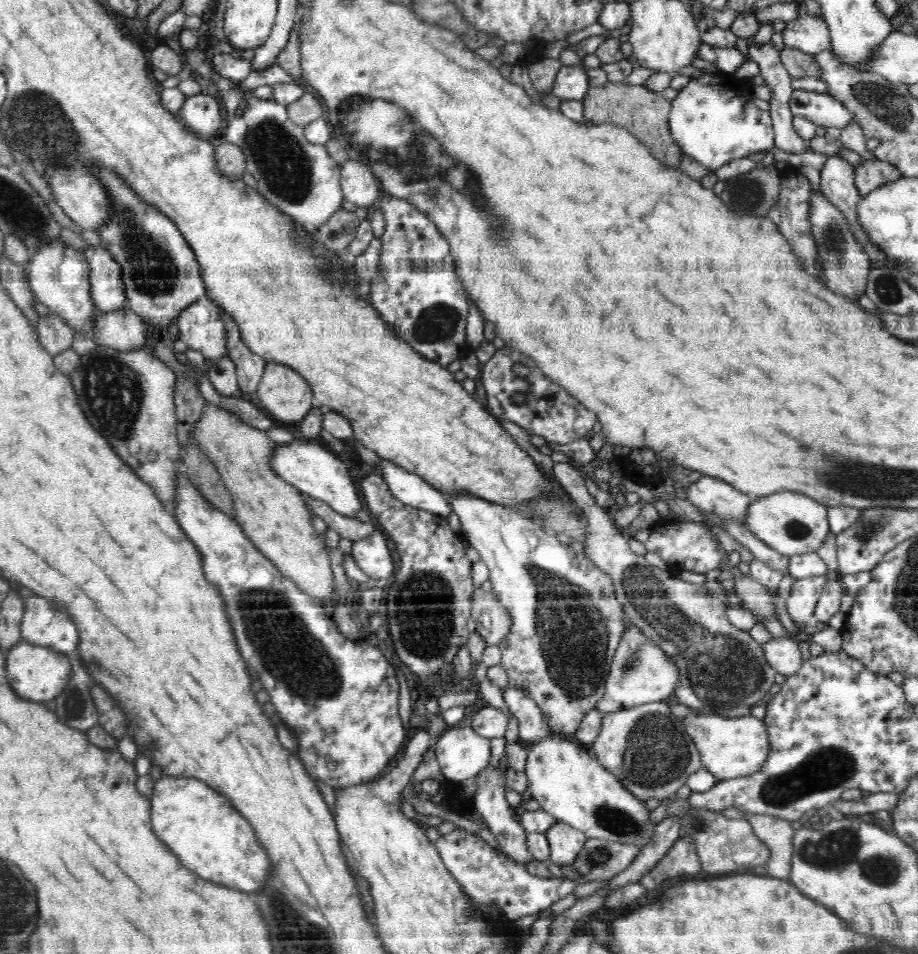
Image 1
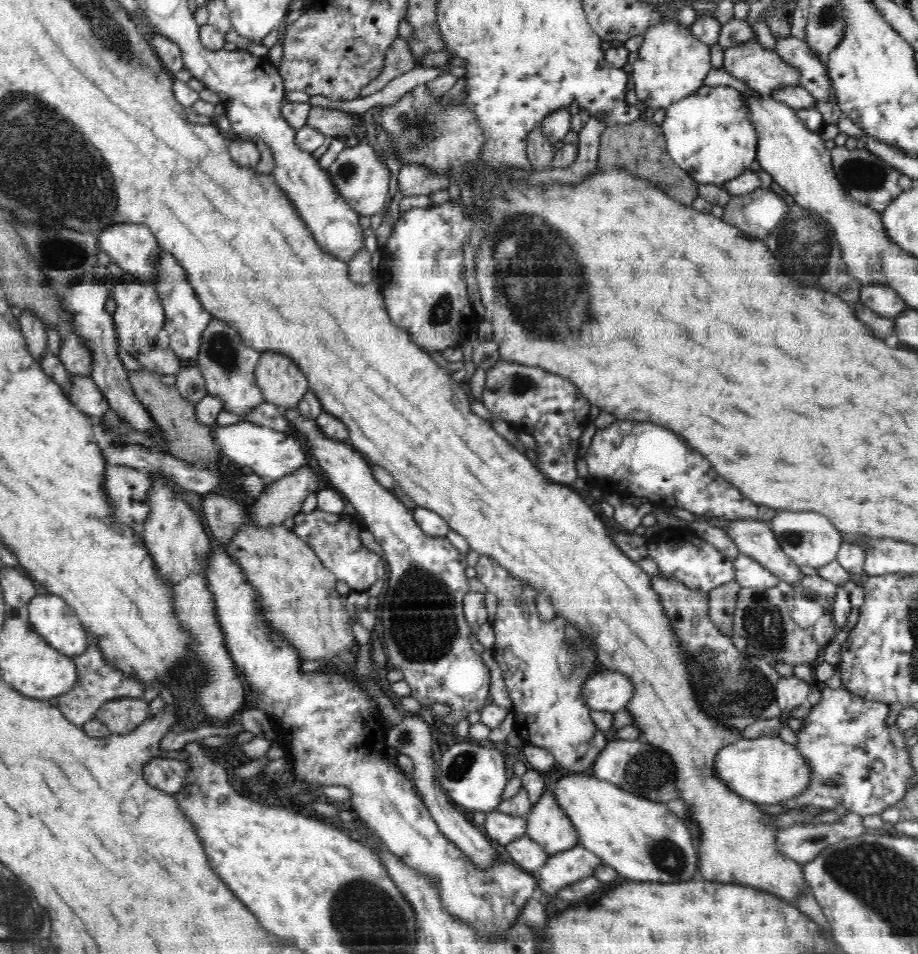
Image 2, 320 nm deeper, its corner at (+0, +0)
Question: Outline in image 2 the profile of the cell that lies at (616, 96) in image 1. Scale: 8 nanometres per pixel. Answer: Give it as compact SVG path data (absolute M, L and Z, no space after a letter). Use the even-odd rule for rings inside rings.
M640 118L626 123L608 123L606 130L600 134L597 168L628 168L633 176L649 180L656 187L667 192L668 196L680 204L691 206L699 196L699 185L670 158L667 144L660 125L653 123L651 118L642 121Z

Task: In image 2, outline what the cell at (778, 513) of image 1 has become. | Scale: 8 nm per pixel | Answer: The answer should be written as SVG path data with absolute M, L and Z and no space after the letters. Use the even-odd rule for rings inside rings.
M784 510L776 514L770 525L780 548L798 565L820 568L837 558L840 546L843 544L842 532L818 512L792 512Z

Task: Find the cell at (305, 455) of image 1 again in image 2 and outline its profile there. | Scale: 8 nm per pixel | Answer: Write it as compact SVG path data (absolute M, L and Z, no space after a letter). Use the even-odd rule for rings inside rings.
M239 421L229 426L215 425L212 427L212 439L217 444L221 455L229 458L240 467L252 466L252 470L268 481L278 481L279 478L292 476L300 472L306 464L306 452L302 444L284 432L278 432L265 426L258 426L248 421Z

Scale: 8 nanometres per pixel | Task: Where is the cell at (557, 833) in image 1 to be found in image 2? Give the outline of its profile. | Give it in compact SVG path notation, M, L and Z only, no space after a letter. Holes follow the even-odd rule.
M546 789L545 794L542 794L539 801L531 806L528 812L529 815L527 816L525 834L540 844L544 852L548 853L550 856L554 856L556 853L562 853L578 845L579 838L568 815L564 813L560 805L556 804L556 800L553 800L553 796L549 796L549 794L549 791Z

